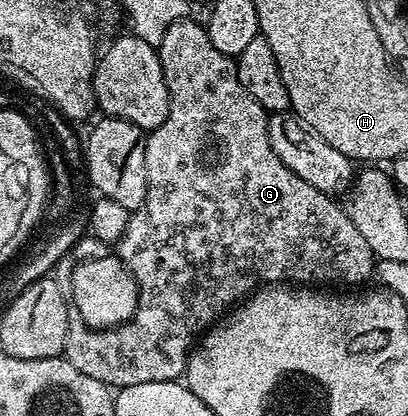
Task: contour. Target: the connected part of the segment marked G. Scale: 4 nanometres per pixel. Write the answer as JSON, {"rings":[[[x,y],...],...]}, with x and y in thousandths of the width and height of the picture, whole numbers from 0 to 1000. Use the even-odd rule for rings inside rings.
{"rings":[[[453,46],[419,60],[407,72],[407,84],[397,84],[397,103],[387,111],[397,171],[412,212],[412,236],[417,236],[417,267],[400,296],[385,310],[370,313],[353,332],[358,344],[358,440],[363,442],[358,478],[350,481],[348,498],[321,510],[311,550],[284,584],[284,596],[289,596],[284,613],[304,630],[341,695],[333,745],[311,774],[272,791],[221,796],[211,774],[189,757],[169,760],[164,772],[162,825],[152,851],[157,865],[172,870],[181,882],[191,882],[191,892],[201,892],[201,901],[221,901],[221,911],[240,911],[240,921],[267,930],[301,930],[328,921],[441,916],[449,909],[451,889],[461,882],[461,853],[473,837],[475,815],[488,813],[532,764],[556,755],[583,726],[654,680],[728,680],[745,690],[882,690],[895,683],[890,675],[902,663],[914,663],[926,630],[926,620],[912,608],[897,575],[887,570],[885,558],[853,522],[850,500],[841,490],[833,495],[824,486],[821,471],[779,459],[779,450],[760,450],[760,440],[750,440],[750,430],[730,430],[730,421],[721,411],[711,411],[711,401],[701,401],[701,392],[691,392],[691,382],[681,382],[681,373],[672,373],[672,353],[662,353],[657,332],[662,274],[627,250],[623,228],[613,228],[613,219],[603,219],[603,209],[593,209],[578,178],[576,144],[534,123],[534,115],[517,103],[502,63],[493,53],[471,48]],[[505,298],[512,298],[520,313],[529,313],[559,365],[559,380],[551,380],[549,397],[527,404],[502,401],[488,389],[478,389],[471,370],[480,341],[490,339],[498,325]]]}

